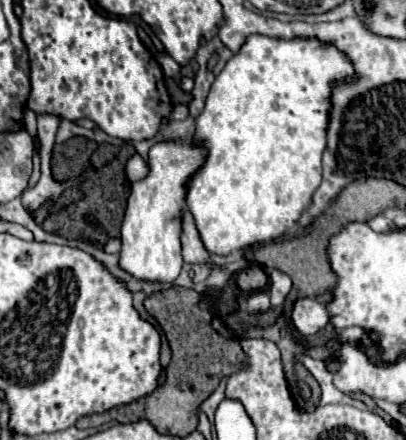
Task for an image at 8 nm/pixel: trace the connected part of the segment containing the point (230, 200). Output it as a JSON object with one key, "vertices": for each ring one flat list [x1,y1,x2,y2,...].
{"vertices":[[252,34,246,38,242,48,226,62,222,72,216,76,214,84,210,86,206,106,196,118,196,132,194,140,202,142,208,148,208,158,206,164,192,176,188,184,188,194,186,194,186,206,192,212,198,232,202,236,202,242,208,252,212,254,230,254,232,250,240,250,244,246,260,244,260,242,270,242,280,238,286,230,296,226,304,210,312,203,312,194,322,182,322,154,326,150,326,136,328,136,328,124,330,124,330,110,332,110,332,86,330,84,346,84,350,80,356,80,356,70,346,54,342,54,334,42,318,40,316,36,296,36,296,38,270,38,264,34]]}

